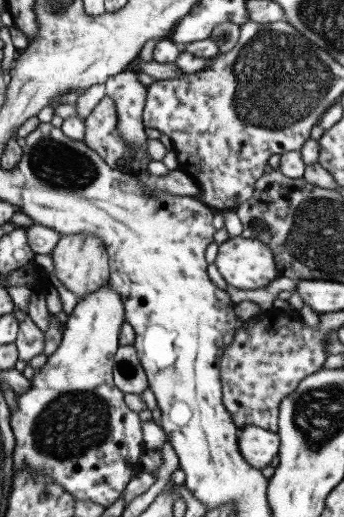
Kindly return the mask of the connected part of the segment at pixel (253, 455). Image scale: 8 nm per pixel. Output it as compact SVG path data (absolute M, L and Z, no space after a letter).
M244 426L240 429L238 449L242 457L256 469L271 465L279 453L279 447L278 433L258 426Z

